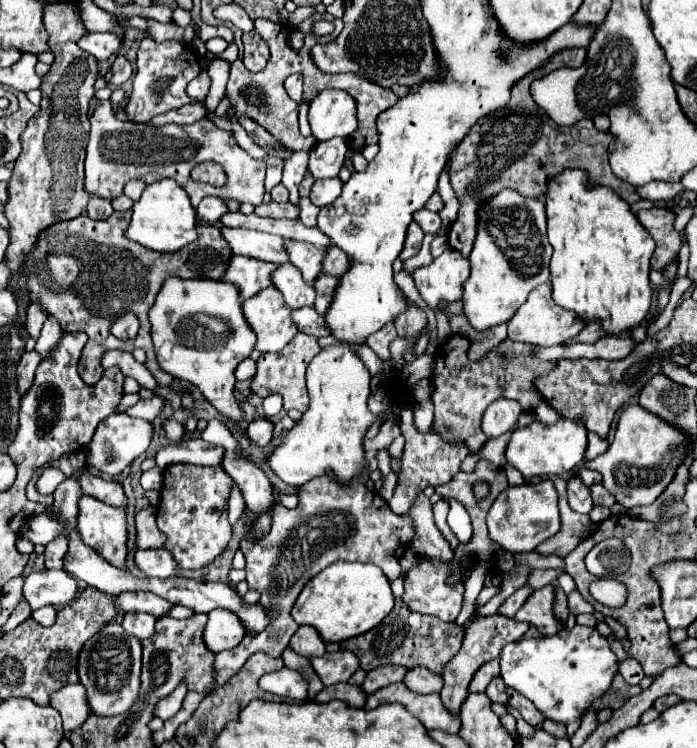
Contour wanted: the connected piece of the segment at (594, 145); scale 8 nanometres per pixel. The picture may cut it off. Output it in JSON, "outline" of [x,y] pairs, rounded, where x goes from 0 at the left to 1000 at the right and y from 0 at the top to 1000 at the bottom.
{"outline":[[[822,63],[791,74],[782,87],[745,106],[733,116],[730,138],[722,146],[713,146],[710,151],[693,156],[693,162],[681,164],[673,172],[673,180],[650,202],[644,237],[661,277],[653,298],[644,303],[641,320],[644,328],[656,333],[664,344],[673,344],[679,333],[679,322],[684,314],[684,282],[693,269],[704,266],[710,258],[722,253],[736,253],[745,255],[750,263],[770,266],[785,255],[785,239],[802,234],[811,226],[836,226],[848,247],[865,247],[879,253],[902,274],[917,269],[911,250],[882,237],[874,223],[874,213],[871,213],[871,197],[877,191],[874,178],[857,175],[848,159],[834,159],[819,170],[802,170],[762,132],[759,114],[768,106],[802,90],[831,90],[836,82],[839,82],[836,63]]]}

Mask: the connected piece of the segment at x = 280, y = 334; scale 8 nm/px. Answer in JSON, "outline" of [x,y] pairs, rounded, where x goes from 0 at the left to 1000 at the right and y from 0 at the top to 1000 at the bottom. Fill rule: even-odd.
{"outline":[[[383,384],[352,400],[346,416],[369,448],[366,467],[372,472],[400,472],[426,445],[423,432],[418,432],[418,413],[395,384]]]}

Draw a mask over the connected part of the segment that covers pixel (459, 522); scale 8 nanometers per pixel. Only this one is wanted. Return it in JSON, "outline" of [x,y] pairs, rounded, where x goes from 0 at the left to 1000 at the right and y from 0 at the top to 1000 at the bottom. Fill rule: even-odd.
{"outline":[[[638,664],[638,670],[644,672],[644,691],[641,691],[644,705],[661,721],[661,726],[670,726],[670,721],[676,718],[676,694],[673,694],[673,686],[653,667]]]}

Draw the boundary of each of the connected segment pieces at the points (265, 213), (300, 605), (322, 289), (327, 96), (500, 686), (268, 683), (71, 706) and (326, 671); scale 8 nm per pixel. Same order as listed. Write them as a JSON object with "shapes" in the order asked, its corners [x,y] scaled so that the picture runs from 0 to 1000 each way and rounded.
{"shapes":[[[[374,271],[366,277],[366,287],[372,290],[392,290],[392,293],[423,293],[429,290],[429,279],[420,277],[418,271]]],[[[484,750],[452,769],[426,798],[418,822],[426,836],[455,838],[466,860],[495,857],[544,836],[564,814],[567,798],[549,763],[538,755]]],[[[461,365],[461,368],[452,373],[449,384],[452,384],[452,389],[455,389],[455,400],[452,400],[452,408],[449,408],[449,410],[452,410],[452,416],[455,416],[458,421],[466,421],[466,418],[469,418],[469,410],[475,408],[475,400],[478,400],[478,394],[481,394],[484,370]]],[[[461,122],[443,138],[443,167],[455,189],[501,183],[512,172],[509,135],[495,122]]],[[[713,902],[713,905],[707,905],[707,910],[702,913],[702,918],[699,918],[699,932],[704,934],[704,937],[710,937],[710,940],[727,940],[727,926],[725,926],[725,913],[722,913],[722,908]]],[[[412,892],[377,902],[372,908],[372,918],[400,932],[415,932],[429,937],[440,934],[440,910],[426,897],[418,897]]],[[[93,916],[73,926],[73,940],[76,948],[85,951],[90,961],[90,975],[110,975],[122,967],[128,959],[128,945],[125,945],[125,929],[119,916]]],[[[484,870],[449,878],[446,889],[466,916],[481,916],[495,913],[515,894],[515,881],[504,870]]]]}

